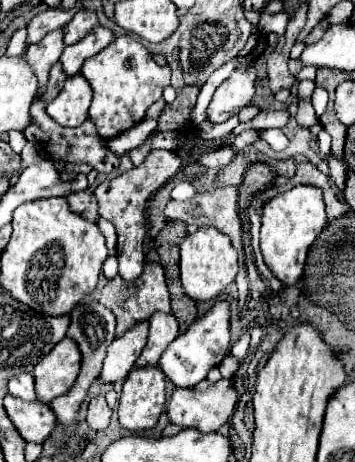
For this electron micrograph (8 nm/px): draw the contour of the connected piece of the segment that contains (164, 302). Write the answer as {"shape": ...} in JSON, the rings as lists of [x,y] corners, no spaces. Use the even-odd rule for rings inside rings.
{"shape":[[[146,264],[142,276],[136,278],[136,282],[124,282],[120,276],[116,276],[114,280],[110,280],[104,286],[100,302],[116,314],[116,322],[118,322],[116,324],[116,338],[120,338],[124,332],[128,332],[134,324],[150,320],[150,316],[154,312],[170,312],[170,294],[166,288],[162,266],[160,264]]]}

